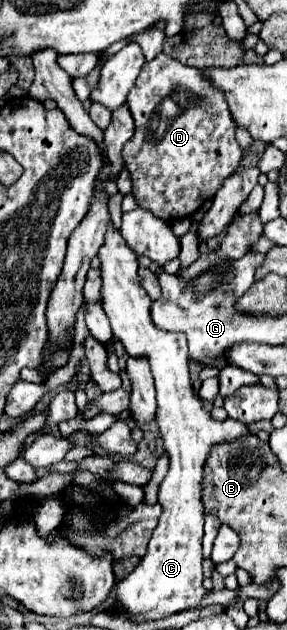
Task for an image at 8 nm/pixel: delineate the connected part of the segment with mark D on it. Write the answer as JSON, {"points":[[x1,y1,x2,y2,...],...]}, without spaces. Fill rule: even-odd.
{"points":[[162,53,142,65,136,85,128,93,126,105,134,117,136,131,134,137,124,143,122,161,124,169,130,171,132,195,136,197,136,203,142,209,148,209,150,213,158,215,166,223,190,217,202,207,206,199,212,199,216,195,224,179,236,171,242,159,242,149,234,137,236,123,230,115,230,109,226,107,226,97,222,95,222,91,216,91,216,87,212,87,200,71,196,71,194,67,186,67],[164,99,172,99,176,103,178,111,174,115,158,115,158,109]]}

